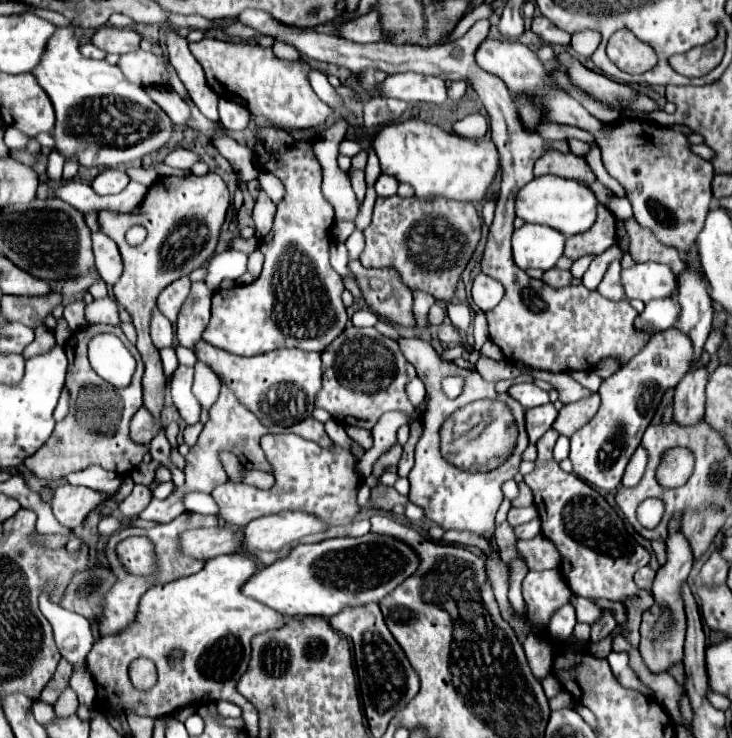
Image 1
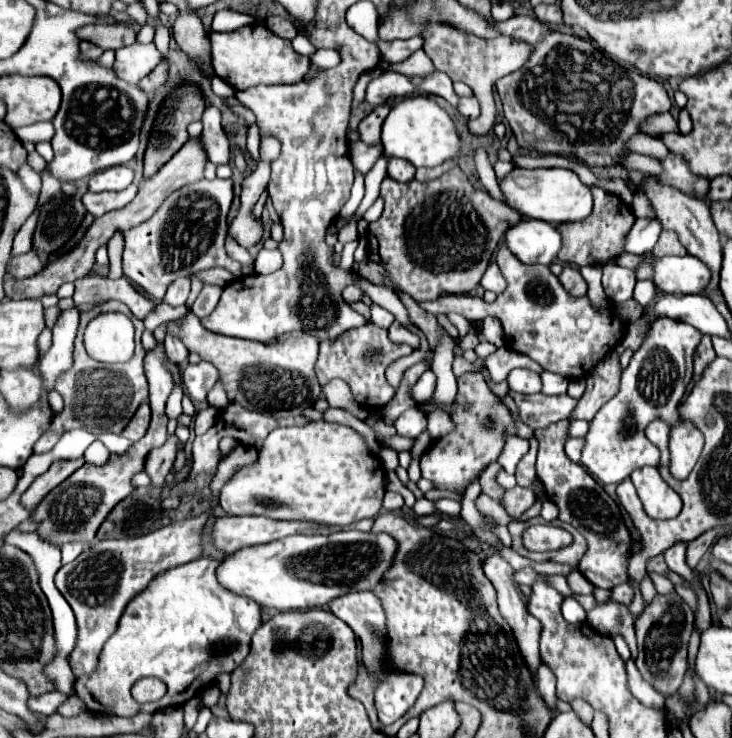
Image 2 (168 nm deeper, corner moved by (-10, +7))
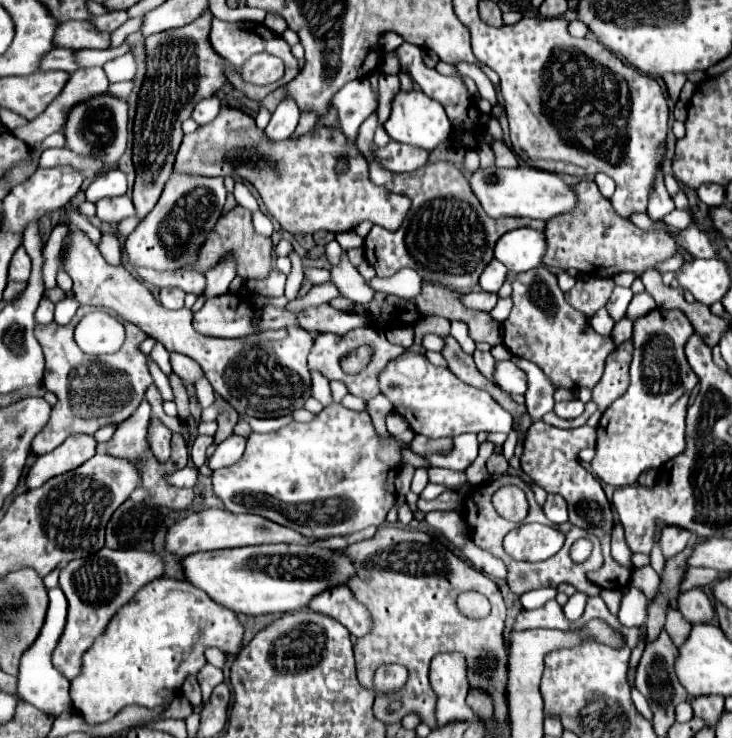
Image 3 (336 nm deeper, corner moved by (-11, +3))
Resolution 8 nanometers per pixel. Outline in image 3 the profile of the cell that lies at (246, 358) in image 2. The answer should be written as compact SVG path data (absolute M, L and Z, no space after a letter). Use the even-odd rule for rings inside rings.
M71 230L65 236L65 246L61 250L61 260L63 260L63 270L71 276L73 280L73 292L77 296L77 300L81 304L89 304L89 306L105 306L105 308L113 308L123 320L129 320L131 324L139 326L145 334L149 334L151 338L163 342L163 346L169 352L179 352L185 356L191 356L205 372L207 380L211 382L213 390L225 398L239 414L247 414L247 416L255 416L255 418L279 418L279 416L287 416L293 410L299 410L305 400L311 396L311 376L307 370L307 354L313 346L313 338L309 332L305 332L303 328L291 326L287 328L287 336L283 338L271 338L269 332L261 332L261 334L251 334L245 338L237 338L237 340L225 340L225 338L207 338L199 332L193 330L191 326L191 318L193 312L187 308L181 310L167 310L161 304L157 304L157 300L153 298L153 294L143 286L143 282L139 282L127 268L115 268L111 264L105 262L105 258L101 256L101 252L97 250L97 246L89 240L89 236L81 230ZM269 364L275 364L273 368L279 372L291 372L299 378L269 378Z

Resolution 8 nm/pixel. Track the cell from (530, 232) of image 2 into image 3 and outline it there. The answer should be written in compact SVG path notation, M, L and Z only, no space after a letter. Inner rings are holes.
M519 228L503 234L495 244L495 258L503 262L509 272L519 274L541 264L545 252L545 234L533 228Z

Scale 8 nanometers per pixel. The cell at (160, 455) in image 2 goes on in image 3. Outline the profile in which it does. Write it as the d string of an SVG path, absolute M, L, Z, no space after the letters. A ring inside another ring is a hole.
M151 418L147 440L149 440L149 446L151 446L153 454L157 456L157 460L165 462L171 452L171 446L169 446L171 444L171 430L161 420Z

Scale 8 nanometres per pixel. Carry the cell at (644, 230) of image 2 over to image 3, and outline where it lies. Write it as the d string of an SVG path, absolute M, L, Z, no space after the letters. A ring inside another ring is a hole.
M659 166L655 182L653 182L651 192L649 192L649 202L647 202L647 214L653 220L661 220L665 214L669 214L675 208L673 200L667 196L667 190L665 190L665 184L663 184L663 176L665 176L663 168Z

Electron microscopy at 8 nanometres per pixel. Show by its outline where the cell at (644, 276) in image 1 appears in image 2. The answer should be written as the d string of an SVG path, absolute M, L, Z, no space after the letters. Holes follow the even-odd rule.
M662 256L654 262L652 282L666 294L698 294L706 280L710 272L694 256Z

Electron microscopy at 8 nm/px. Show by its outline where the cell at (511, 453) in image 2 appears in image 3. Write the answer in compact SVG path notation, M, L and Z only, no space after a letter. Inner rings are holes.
M405 350L379 372L379 390L393 404L393 412L403 416L415 434L427 438L459 436L465 432L505 432L511 430L511 414L503 410L487 392L461 382L449 368L433 366L423 354Z

